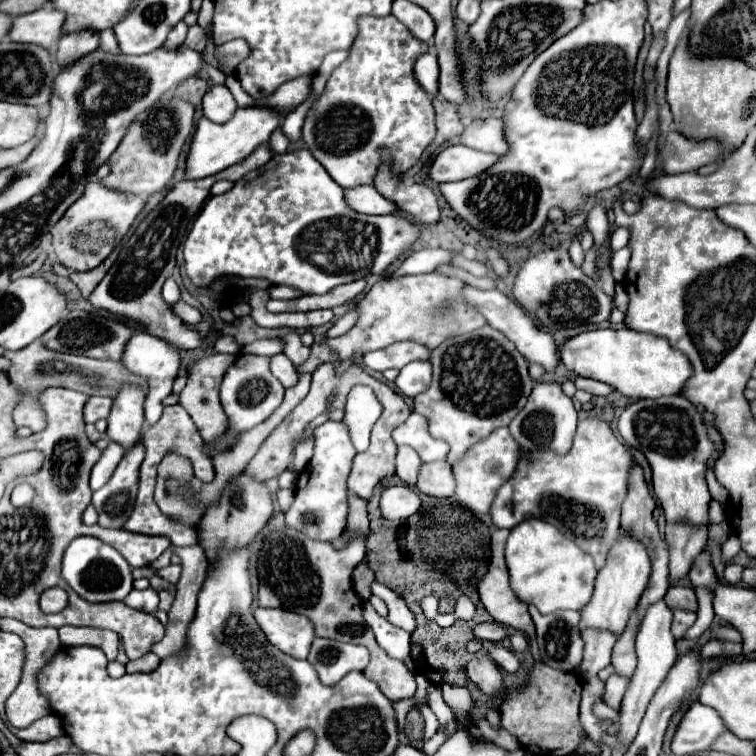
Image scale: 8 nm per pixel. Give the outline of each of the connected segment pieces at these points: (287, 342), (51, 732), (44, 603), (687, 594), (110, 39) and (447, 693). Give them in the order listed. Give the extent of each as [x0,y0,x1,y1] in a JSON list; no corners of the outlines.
[[280,333,310,365],[10,717,64,741],[40,589,68,613],[664,585,698,611],[98,29,120,55],[442,685,472,713]]

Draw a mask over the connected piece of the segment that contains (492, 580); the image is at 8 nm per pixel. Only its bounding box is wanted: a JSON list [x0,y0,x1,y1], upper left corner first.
[478,529,536,649]

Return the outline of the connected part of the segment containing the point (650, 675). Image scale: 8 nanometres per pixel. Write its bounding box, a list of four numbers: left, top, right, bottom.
[616,601,678,747]

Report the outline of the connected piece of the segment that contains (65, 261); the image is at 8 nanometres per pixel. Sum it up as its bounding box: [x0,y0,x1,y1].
[52,181,146,271]

